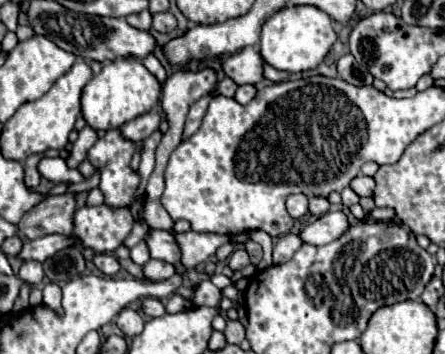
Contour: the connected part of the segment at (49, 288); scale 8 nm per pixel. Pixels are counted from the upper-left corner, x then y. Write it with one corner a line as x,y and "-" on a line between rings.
48,282
44,286
44,294
42,294
42,306
50,308
50,310
56,310
56,314
64,314
64,308
60,306
62,302
62,290
58,284
54,282

